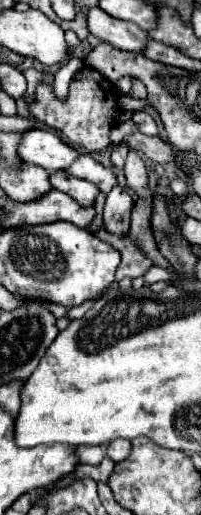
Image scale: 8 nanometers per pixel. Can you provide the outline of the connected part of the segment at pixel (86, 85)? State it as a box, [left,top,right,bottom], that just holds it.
[29,66,117,152]

